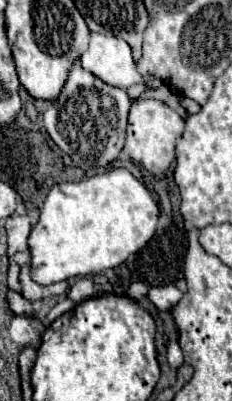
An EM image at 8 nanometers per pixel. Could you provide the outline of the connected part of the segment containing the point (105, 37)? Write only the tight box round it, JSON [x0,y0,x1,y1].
[80,34,163,89]

